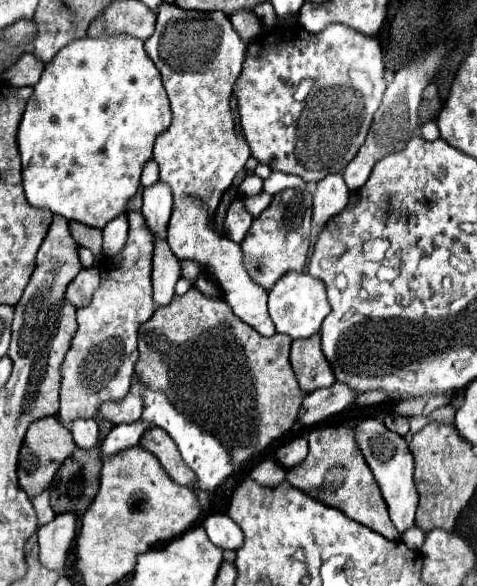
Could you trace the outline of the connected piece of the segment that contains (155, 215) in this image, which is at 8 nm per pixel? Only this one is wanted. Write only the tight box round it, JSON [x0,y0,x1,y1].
[142,181,172,239]

